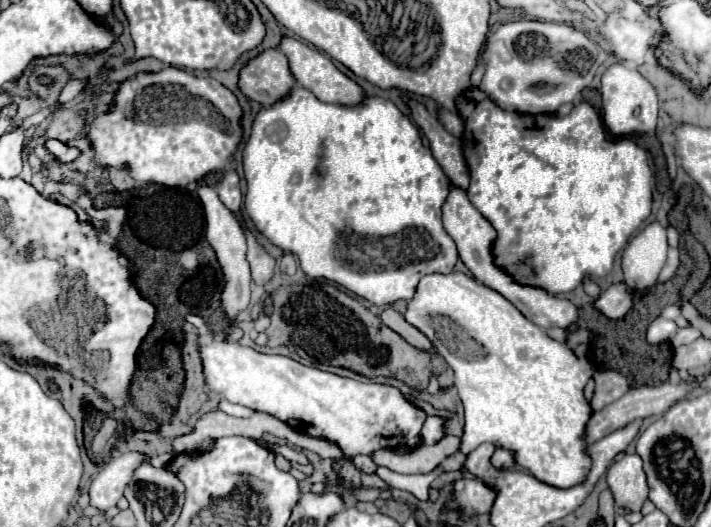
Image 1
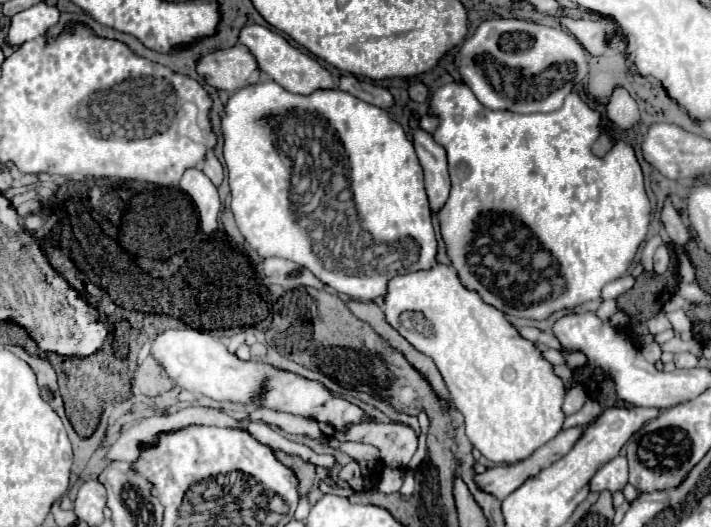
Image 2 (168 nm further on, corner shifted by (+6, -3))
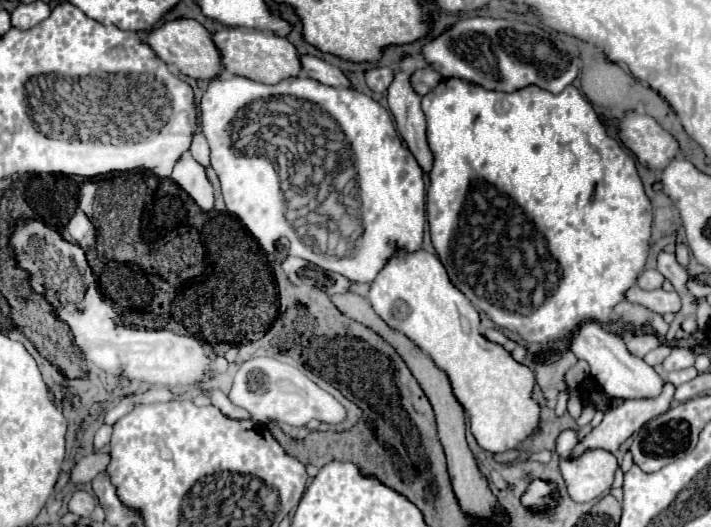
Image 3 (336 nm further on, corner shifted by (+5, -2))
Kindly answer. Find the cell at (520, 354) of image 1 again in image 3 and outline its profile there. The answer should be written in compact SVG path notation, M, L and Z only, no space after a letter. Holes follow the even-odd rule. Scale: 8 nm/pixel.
M395 248L395 252L387 258L387 264L379 270L375 280L369 286L369 302L373 310L395 330L409 336L423 352L431 356L431 360L447 372L451 378L451 386L455 396L465 408L465 414L471 422L471 432L477 438L477 442L495 454L503 454L517 444L521 444L525 438L535 434L539 430L539 406L531 398L531 390L535 384L535 372L527 366L515 362L511 354L501 348L499 344L493 344L485 340L479 334L479 312L467 302L467 298L451 286L451 280L447 278L447 272L443 270L443 264L439 258L427 250L415 250L407 252L403 248Z

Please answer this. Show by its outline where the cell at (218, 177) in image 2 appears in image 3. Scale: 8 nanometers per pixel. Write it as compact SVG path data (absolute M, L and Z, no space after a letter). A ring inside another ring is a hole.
M199 130L193 134L193 142L191 142L189 152L191 152L191 156L193 156L201 166L209 166L209 146L207 146L207 142L205 142L205 138L201 136Z

